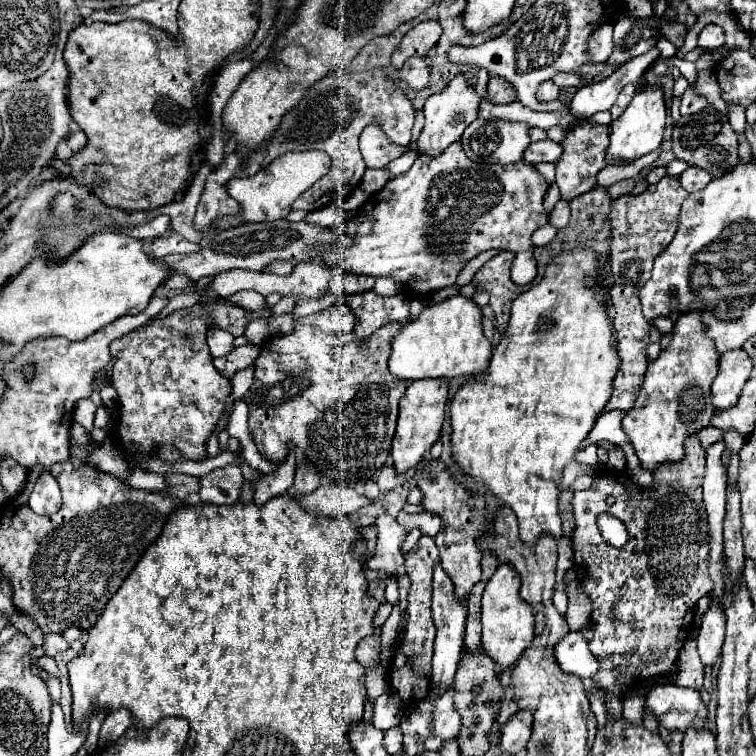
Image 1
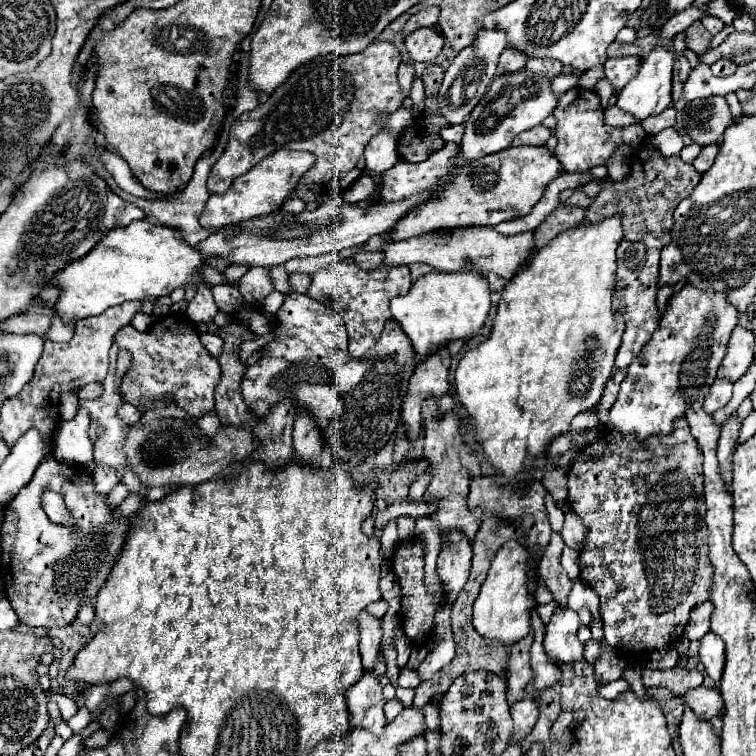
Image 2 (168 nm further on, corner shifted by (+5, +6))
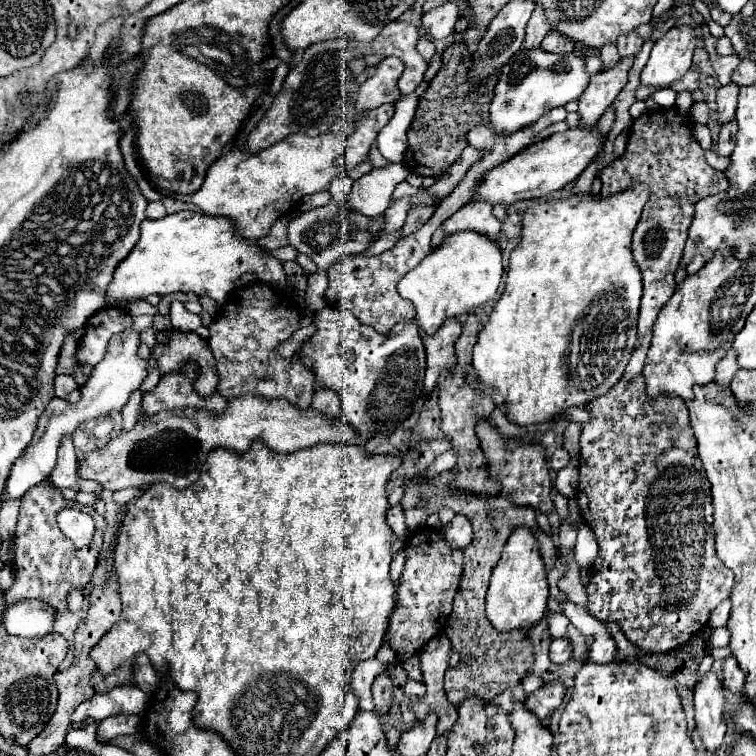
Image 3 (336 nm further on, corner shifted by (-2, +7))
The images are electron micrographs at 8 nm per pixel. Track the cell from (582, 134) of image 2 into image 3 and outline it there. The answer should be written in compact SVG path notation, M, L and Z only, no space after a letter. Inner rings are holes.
M622 58L616 68L596 72L594 76L590 76L586 90L578 98L580 128L584 130L596 128L604 110L614 102L618 92L626 86L626 74L632 66L632 60L634 58Z

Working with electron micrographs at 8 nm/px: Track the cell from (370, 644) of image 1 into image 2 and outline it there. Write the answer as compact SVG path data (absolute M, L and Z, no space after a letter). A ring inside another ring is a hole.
M365 673L353 687L347 689L347 703L351 713L351 723L359 723L363 729L371 733L381 733L385 727L383 713L383 687L375 679L373 673Z

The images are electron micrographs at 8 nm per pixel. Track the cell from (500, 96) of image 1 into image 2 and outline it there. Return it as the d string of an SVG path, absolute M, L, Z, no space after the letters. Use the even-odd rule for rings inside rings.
M507 47L499 59L499 71L509 71L509 73L517 73L519 69L523 69L527 63L527 55L519 49Z

